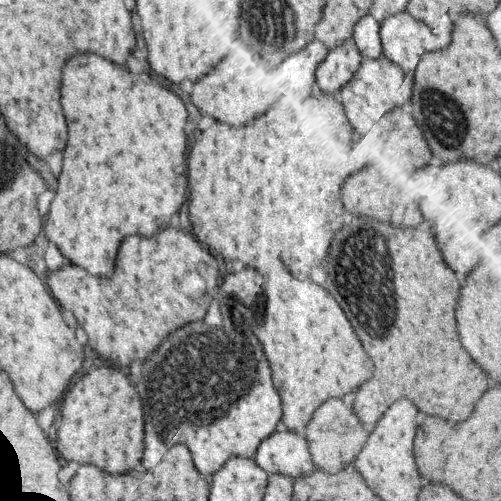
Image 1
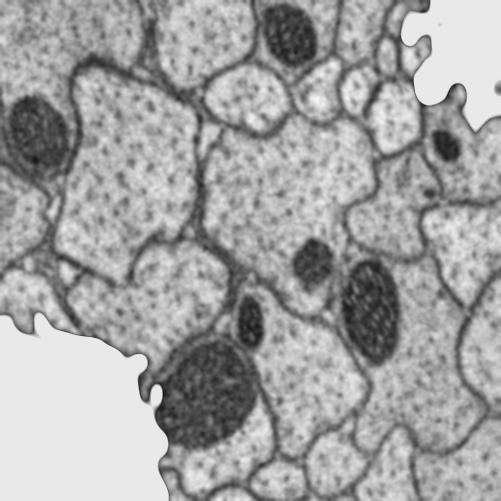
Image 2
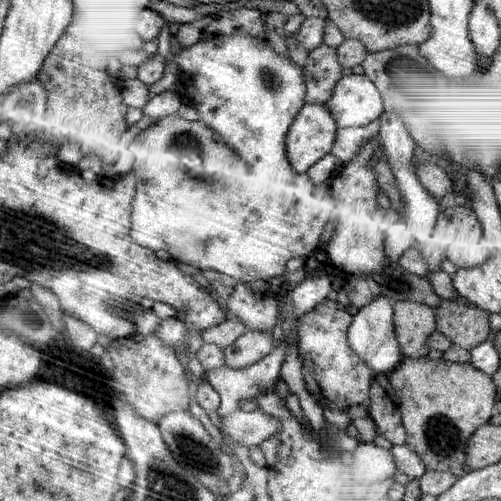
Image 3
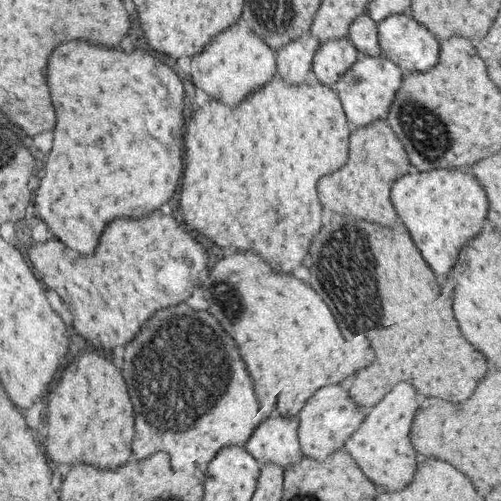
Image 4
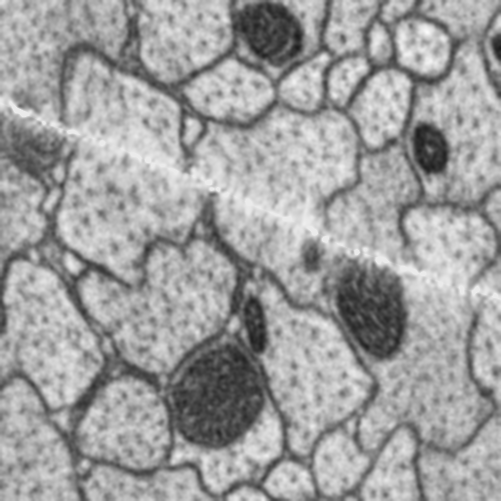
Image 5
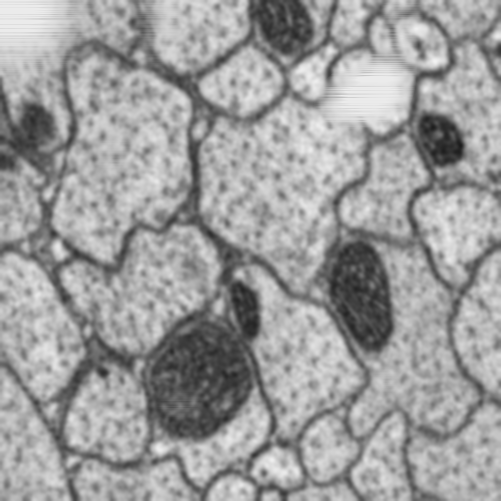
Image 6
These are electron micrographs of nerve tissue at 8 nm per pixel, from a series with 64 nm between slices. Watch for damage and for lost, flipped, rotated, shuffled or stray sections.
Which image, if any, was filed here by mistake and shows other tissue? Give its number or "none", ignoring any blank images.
3

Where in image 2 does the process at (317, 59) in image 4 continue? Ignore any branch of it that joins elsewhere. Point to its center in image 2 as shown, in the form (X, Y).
(358, 85)

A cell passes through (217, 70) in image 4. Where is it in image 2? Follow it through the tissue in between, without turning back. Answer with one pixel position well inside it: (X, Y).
(251, 98)

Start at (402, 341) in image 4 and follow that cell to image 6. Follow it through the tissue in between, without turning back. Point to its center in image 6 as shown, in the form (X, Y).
(411, 368)

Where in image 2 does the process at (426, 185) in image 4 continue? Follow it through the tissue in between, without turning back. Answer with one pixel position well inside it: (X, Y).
(471, 244)

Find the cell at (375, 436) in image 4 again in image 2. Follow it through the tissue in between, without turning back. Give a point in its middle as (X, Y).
(388, 493)

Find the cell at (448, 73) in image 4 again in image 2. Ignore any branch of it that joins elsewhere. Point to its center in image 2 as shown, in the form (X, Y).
(479, 149)

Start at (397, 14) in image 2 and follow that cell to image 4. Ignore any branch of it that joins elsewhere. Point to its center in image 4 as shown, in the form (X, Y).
(392, 0)

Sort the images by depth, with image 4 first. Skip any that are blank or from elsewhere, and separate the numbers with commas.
4, 1, 6, 5, 2

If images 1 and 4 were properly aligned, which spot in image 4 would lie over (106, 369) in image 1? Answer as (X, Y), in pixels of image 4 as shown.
(93, 365)

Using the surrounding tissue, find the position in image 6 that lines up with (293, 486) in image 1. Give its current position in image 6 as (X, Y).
(282, 492)

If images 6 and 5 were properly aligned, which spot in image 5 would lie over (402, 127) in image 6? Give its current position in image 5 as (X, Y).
(391, 128)

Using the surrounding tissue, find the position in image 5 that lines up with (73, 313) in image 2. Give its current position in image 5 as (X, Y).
(88, 315)

